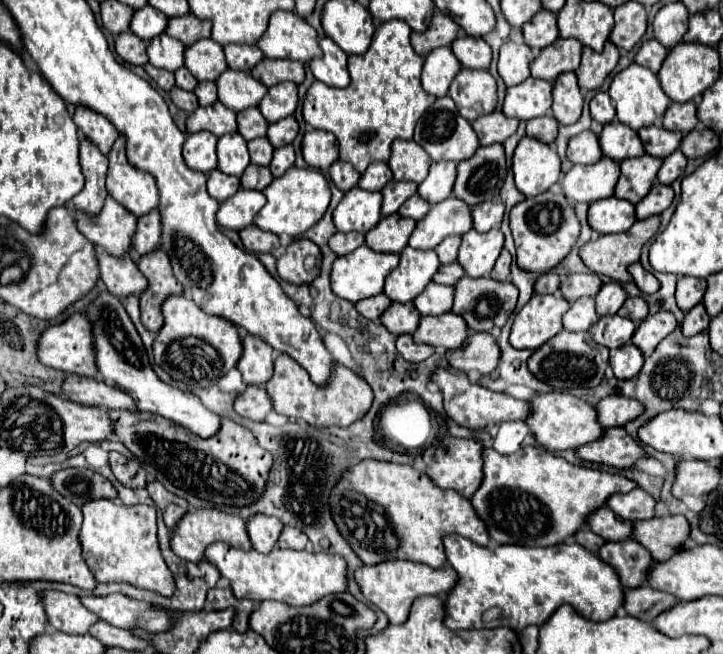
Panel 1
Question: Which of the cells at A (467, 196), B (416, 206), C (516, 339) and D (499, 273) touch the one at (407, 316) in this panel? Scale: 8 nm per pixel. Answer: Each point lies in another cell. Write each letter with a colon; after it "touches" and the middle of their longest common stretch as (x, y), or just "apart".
A: apart
B: apart
C: apart
D: apart

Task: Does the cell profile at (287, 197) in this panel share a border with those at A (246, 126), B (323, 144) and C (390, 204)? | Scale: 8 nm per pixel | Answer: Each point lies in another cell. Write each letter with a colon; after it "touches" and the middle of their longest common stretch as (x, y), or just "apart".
A: apart
B: touches (316, 168)
C: apart

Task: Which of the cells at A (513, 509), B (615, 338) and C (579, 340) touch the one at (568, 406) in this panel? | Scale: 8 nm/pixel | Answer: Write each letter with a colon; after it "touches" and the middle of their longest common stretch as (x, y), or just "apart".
A: touches (548, 449)
B: apart
C: touches (564, 390)

